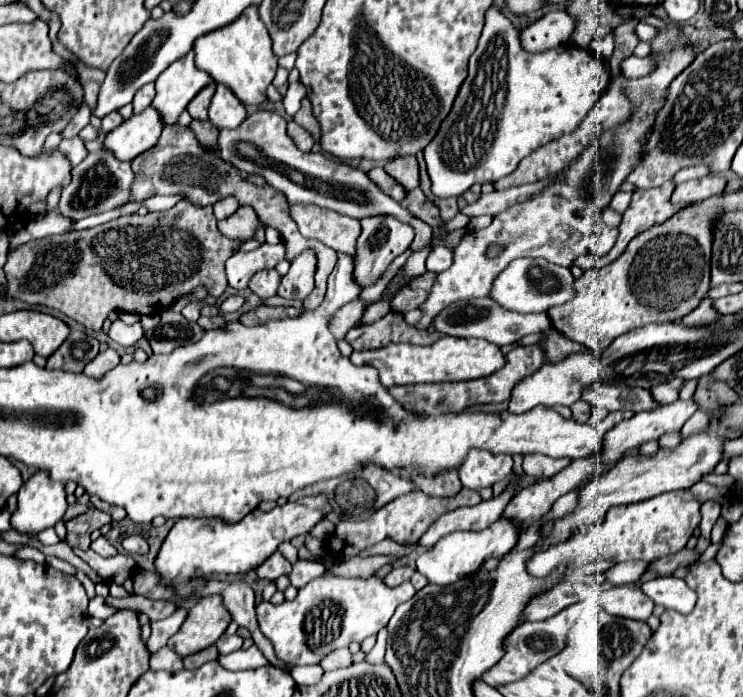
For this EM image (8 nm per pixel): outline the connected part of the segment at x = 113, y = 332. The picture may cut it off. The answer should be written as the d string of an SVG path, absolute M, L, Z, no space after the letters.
M115 320L111 324L107 336L111 340L115 340L117 344L121 344L121 346L133 346L135 342L144 336L144 330L140 321L132 325L126 325L123 322L119 322L119 320Z

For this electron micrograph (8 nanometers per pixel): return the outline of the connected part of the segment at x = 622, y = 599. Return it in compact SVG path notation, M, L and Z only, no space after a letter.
M615 586L601 594L601 608L619 618L631 618L631 620L647 620L653 612L651 600L643 596L639 588L629 586Z

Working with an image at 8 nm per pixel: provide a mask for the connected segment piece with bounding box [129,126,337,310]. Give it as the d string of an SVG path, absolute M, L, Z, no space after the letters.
M167 126L163 130L159 142L151 150L137 156L131 162L131 166L133 166L133 172L135 172L135 180L131 184L129 202L143 202L149 196L157 196L157 194L187 194L187 200L193 202L195 206L209 206L209 204L215 204L221 198L235 196L239 200L239 204L253 206L257 216L261 220L267 220L267 226L273 226L281 232L281 236L285 240L285 246L287 246L287 260L289 262L295 256L299 256L299 252L303 252L303 248L315 248L315 252L319 254L319 266L317 266L317 274L315 274L315 288L303 300L303 306L307 310L315 310L323 302L325 290L327 290L327 278L335 268L337 256L335 256L335 252L331 252L331 248L319 244L317 240L313 240L313 244L311 244L311 240L307 240L299 234L299 230L295 228L295 222L287 216L287 200L285 200L283 192L273 190L269 184L259 188L259 186L253 186L253 184L245 182L237 174L235 166L221 160L219 154L211 154L211 152L203 150L197 144L193 132L185 126Z

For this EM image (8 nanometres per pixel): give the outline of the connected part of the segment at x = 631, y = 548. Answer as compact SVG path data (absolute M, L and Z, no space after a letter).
M689 490L669 492L667 496L655 496L655 500L631 504L631 508L611 508L603 524L595 524L595 528L585 528L583 532L579 532L579 536L571 536L571 540L565 540L563 544L555 544L535 554L527 564L527 572L531 576L543 578L549 576L555 568L559 568L559 564L581 566L593 560L641 560L635 556L649 556L645 562L655 562L663 556L675 554L685 548L693 530L699 526L699 508L701 502Z

